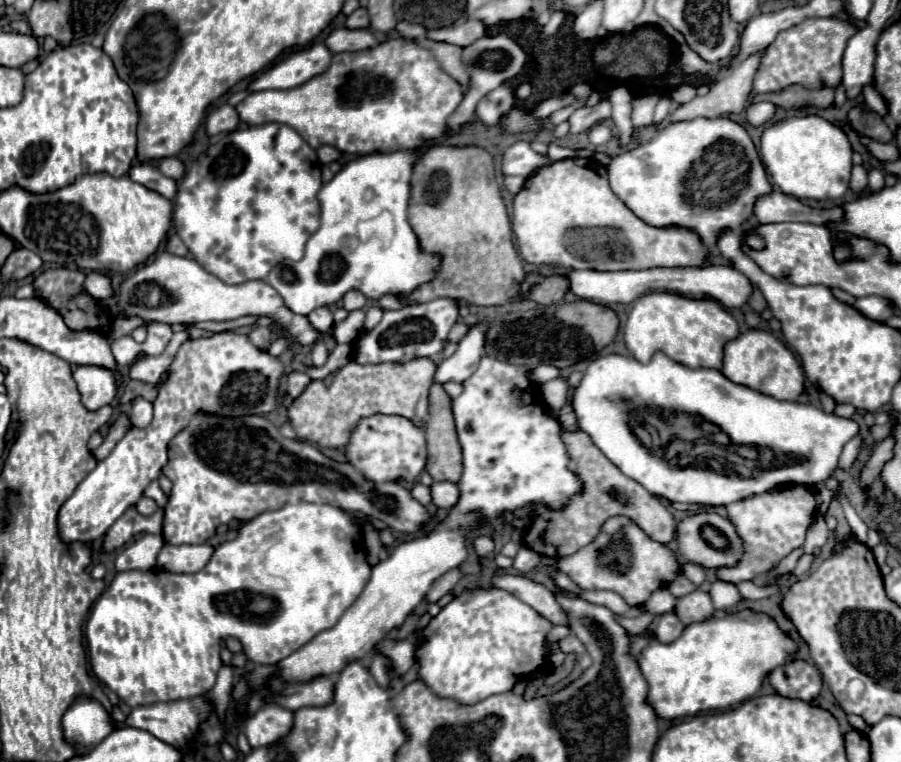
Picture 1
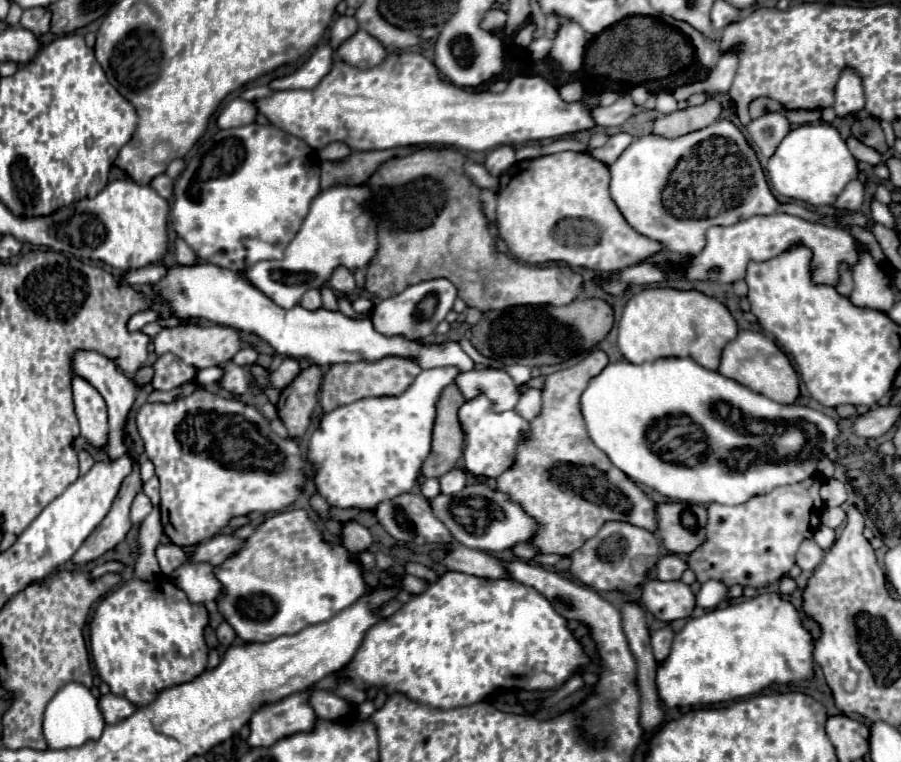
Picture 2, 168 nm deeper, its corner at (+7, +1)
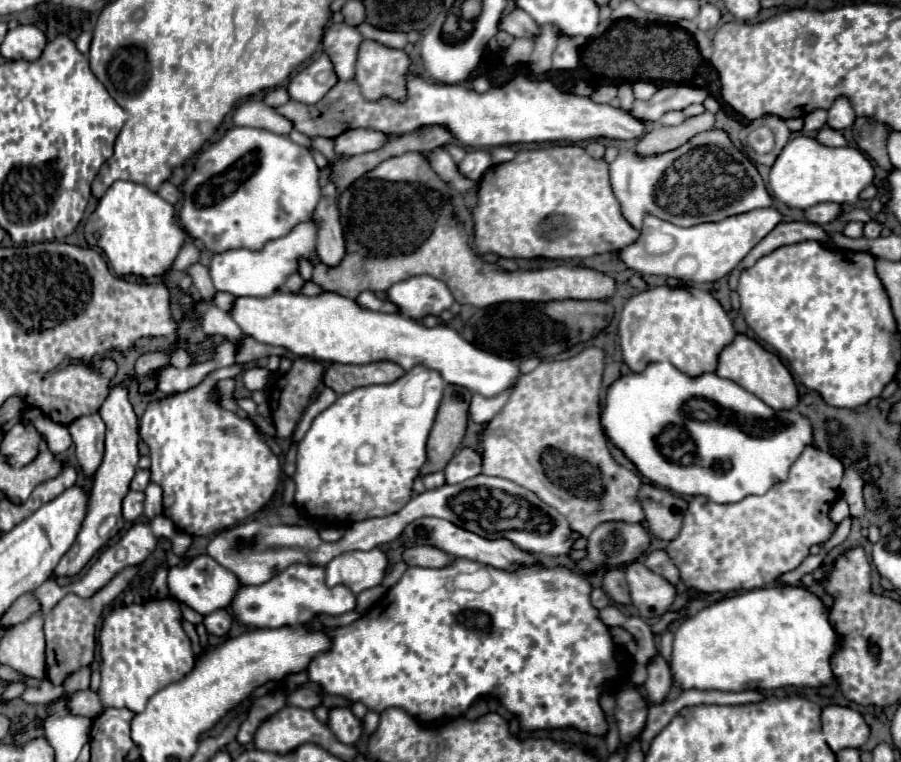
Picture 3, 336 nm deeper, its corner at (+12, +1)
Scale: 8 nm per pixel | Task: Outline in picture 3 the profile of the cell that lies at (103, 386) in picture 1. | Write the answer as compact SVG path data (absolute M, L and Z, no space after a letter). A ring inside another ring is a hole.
M98 413L72 421L70 435L76 445L76 457L84 477L92 477L104 457L104 421Z

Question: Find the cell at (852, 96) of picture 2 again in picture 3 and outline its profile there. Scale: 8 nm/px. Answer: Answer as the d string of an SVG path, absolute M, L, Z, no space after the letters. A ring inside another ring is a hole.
M846 97L836 99L834 105L828 109L828 127L836 129L836 131L848 129L854 123L854 119L856 119L854 109Z

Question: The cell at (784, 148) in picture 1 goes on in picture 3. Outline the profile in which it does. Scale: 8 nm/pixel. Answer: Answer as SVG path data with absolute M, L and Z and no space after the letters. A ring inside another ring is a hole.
M796 135L778 155L770 169L768 190L773 198L788 207L808 209L818 203L854 205L862 189L872 185L874 167L866 155L854 147L826 147L814 137Z

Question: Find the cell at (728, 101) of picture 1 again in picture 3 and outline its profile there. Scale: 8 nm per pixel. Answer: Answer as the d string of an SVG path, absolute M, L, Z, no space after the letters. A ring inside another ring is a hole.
M704 111L698 117L690 117L686 119L682 125L678 127L664 127L664 125L654 125L652 131L648 131L634 147L634 153L638 157L650 157L650 155L658 155L658 153L666 153L666 151L674 151L678 147L682 147L684 143L688 143L694 135L704 133L708 129L714 127L716 117L708 111Z

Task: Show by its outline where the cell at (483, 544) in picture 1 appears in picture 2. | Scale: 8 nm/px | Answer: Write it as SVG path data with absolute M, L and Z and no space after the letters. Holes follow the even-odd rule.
M591 351L581 363L547 375L543 393L543 411L539 417L531 421L533 433L531 439L521 445L521 453L517 453L517 465L509 469L509 473L503 473L497 479L497 487L501 493L509 497L511 503L519 505L531 519L537 521L539 529L531 537L531 545L539 549L539 553L555 553L555 555L571 555L575 549L579 549L589 537L593 537L605 521L627 521L635 527L655 531L657 529L657 511L655 503L629 479L625 473L621 473L613 463L593 445L593 441L587 435L581 411L579 411L579 397L585 391L585 385L589 377L597 375L605 365L609 363L607 355L603 351Z

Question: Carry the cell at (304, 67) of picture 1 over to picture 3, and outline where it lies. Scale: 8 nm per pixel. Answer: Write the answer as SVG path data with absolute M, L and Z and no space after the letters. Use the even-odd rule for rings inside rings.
M322 53L304 71L294 75L294 79L288 85L288 93L292 101L304 103L304 105L316 105L336 83L338 83L338 77L334 73L332 61L326 53Z

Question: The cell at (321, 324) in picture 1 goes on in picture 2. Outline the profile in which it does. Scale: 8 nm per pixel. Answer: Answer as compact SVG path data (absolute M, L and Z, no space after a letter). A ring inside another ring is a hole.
M311 289L309 293L305 293L301 305L303 305L305 309L309 309L309 311L317 311L317 309L321 309L321 293L319 293L317 289Z

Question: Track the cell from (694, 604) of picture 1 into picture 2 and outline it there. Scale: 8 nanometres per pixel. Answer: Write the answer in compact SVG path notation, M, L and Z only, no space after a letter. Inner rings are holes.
M649 579L643 585L641 601L647 611L651 611L661 621L687 619L695 609L695 595L683 581L657 581Z

